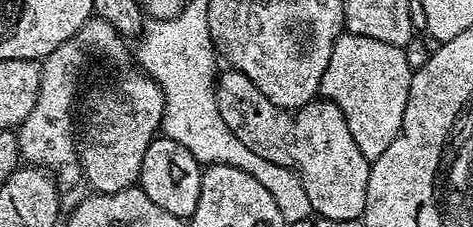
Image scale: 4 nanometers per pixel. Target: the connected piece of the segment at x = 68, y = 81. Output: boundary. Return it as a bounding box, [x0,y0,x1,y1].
[16,16,126,208]

